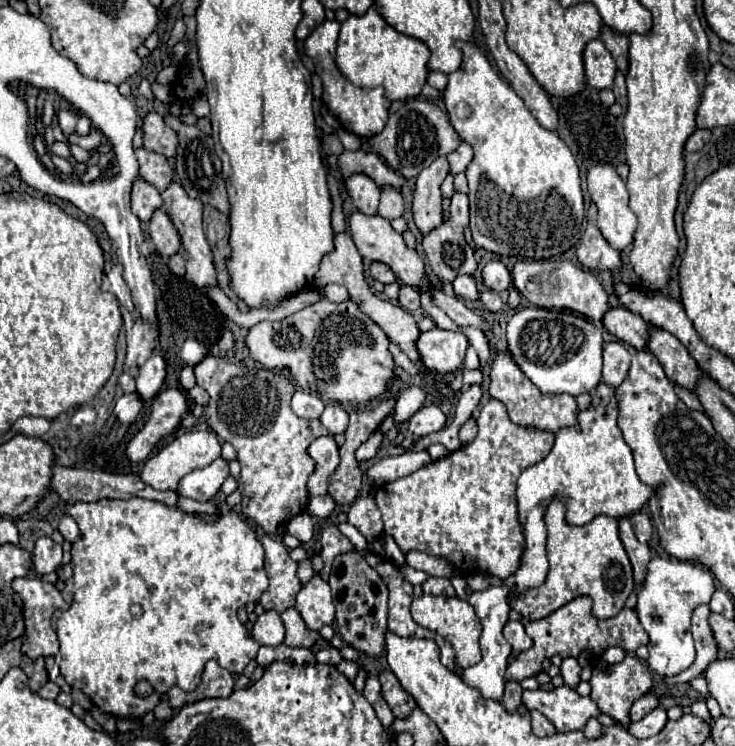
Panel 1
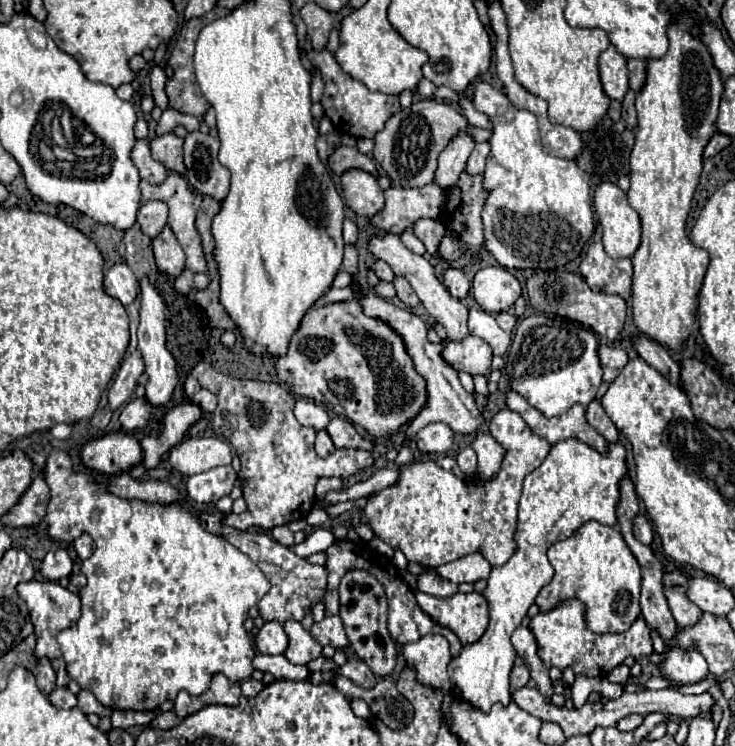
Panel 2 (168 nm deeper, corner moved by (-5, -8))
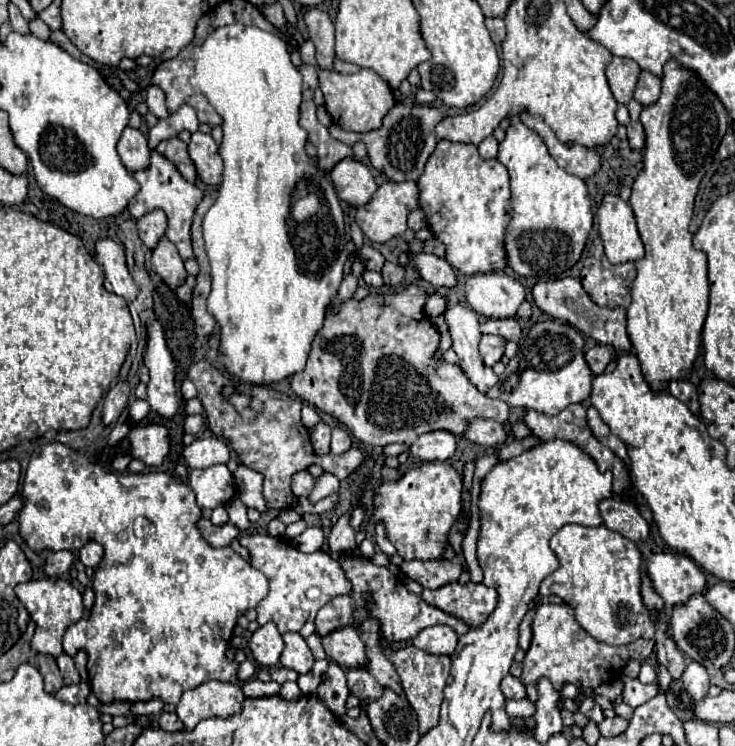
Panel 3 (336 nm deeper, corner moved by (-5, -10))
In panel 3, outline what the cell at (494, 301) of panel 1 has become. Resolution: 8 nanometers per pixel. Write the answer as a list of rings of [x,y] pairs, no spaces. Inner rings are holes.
[[[502,318],[502,320],[484,320],[480,324],[482,334],[498,334],[502,338],[510,338],[514,342],[520,340],[520,324],[514,318]]]

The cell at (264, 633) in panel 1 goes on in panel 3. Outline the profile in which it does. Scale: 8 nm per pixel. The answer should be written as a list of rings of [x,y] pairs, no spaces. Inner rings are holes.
[[[268,622],[264,626],[260,626],[252,638],[250,638],[250,650],[254,654],[254,660],[262,666],[276,666],[278,658],[284,650],[284,640],[282,634],[278,632],[278,628],[274,626],[274,622]]]

